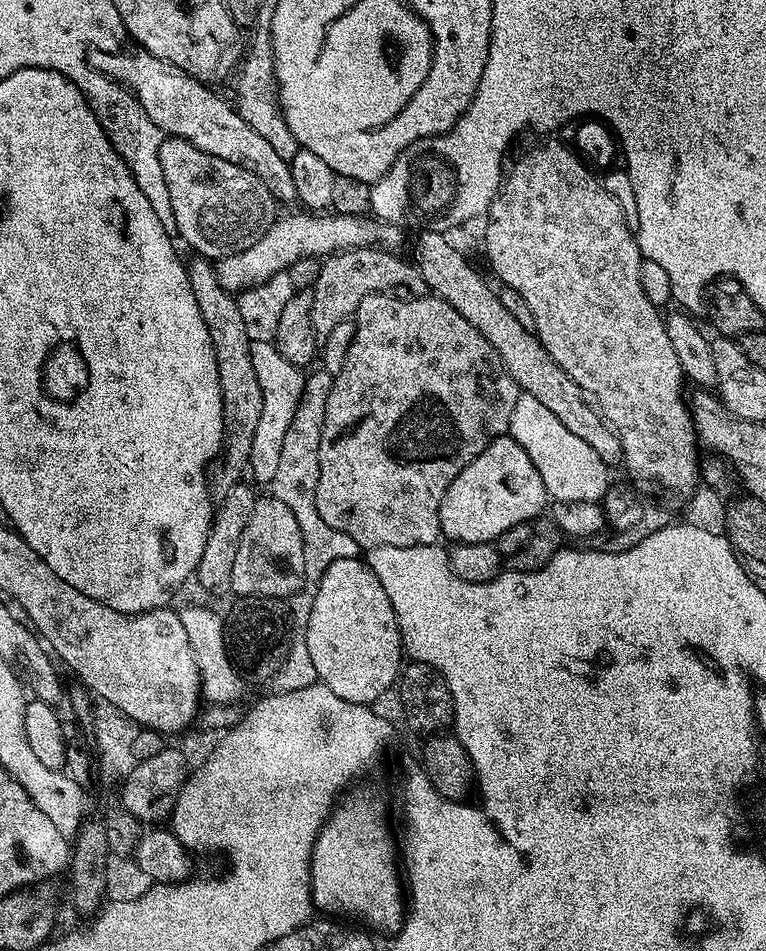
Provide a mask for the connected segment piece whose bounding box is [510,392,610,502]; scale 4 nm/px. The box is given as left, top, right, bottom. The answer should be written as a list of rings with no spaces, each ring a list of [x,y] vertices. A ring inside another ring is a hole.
[[[520,393],[514,406],[510,435],[522,450],[526,450],[526,454],[530,454],[530,462],[534,462],[538,474],[542,474],[542,482],[553,501],[599,501],[607,493],[610,487],[609,465],[604,464],[602,458],[582,442],[582,438],[570,434],[570,430],[566,430],[566,426],[562,426],[562,422],[558,422],[558,418],[554,418],[534,394]]]

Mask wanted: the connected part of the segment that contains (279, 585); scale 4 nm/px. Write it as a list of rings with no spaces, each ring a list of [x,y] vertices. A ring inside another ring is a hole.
[[[271,494],[257,495],[254,511],[250,514],[250,522],[246,522],[246,530],[242,530],[242,542],[238,542],[238,555],[234,558],[234,571],[230,574],[232,592],[237,597],[261,596],[262,598],[290,598],[304,584],[306,558],[302,554],[302,530],[298,530],[298,521],[286,502],[278,502]]]

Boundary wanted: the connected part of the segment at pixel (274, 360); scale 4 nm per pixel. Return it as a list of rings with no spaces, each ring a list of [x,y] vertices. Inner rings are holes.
[[[252,342],[250,362],[254,362],[254,374],[258,374],[258,386],[262,386],[262,414],[258,418],[248,466],[250,476],[253,476],[251,479],[257,485],[268,486],[271,485],[274,474],[278,474],[279,452],[282,450],[283,439],[286,438],[287,427],[290,426],[298,402],[301,400],[305,373],[299,365],[287,362],[272,342]]]

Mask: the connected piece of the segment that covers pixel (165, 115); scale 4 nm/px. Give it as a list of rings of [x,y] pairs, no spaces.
[[[143,50],[124,51],[93,51],[90,56],[90,63],[93,68],[97,68],[99,72],[106,74],[110,79],[123,84],[129,92],[133,92],[138,98],[142,110],[146,110],[146,114],[150,114],[150,122],[154,122],[154,126],[158,126],[160,131],[168,136],[176,136],[179,140],[185,140],[198,146],[198,150],[202,150],[206,154],[214,154],[226,162],[234,162],[234,166],[242,166],[242,170],[250,170],[250,174],[259,178],[266,186],[266,190],[270,190],[272,197],[281,205],[295,205],[297,203],[294,177],[290,175],[288,161],[274,151],[274,146],[270,146],[270,142],[266,142],[266,138],[262,138],[262,134],[258,134],[258,130],[253,130],[250,122],[246,122],[246,118],[242,118],[239,111],[229,101],[228,105],[222,97],[215,96],[211,92],[213,89],[207,83],[195,80],[193,76],[186,75],[178,66],[174,66],[154,54]]]

